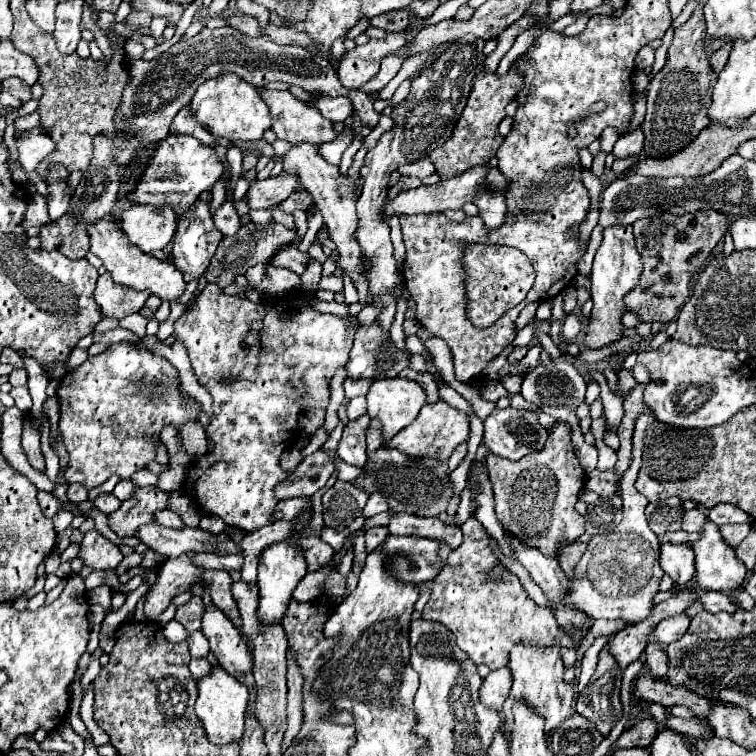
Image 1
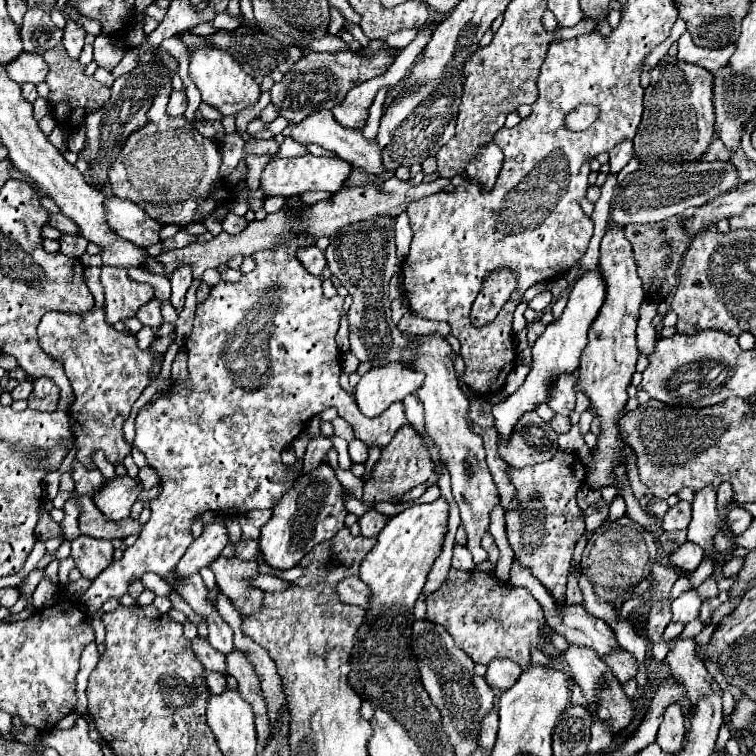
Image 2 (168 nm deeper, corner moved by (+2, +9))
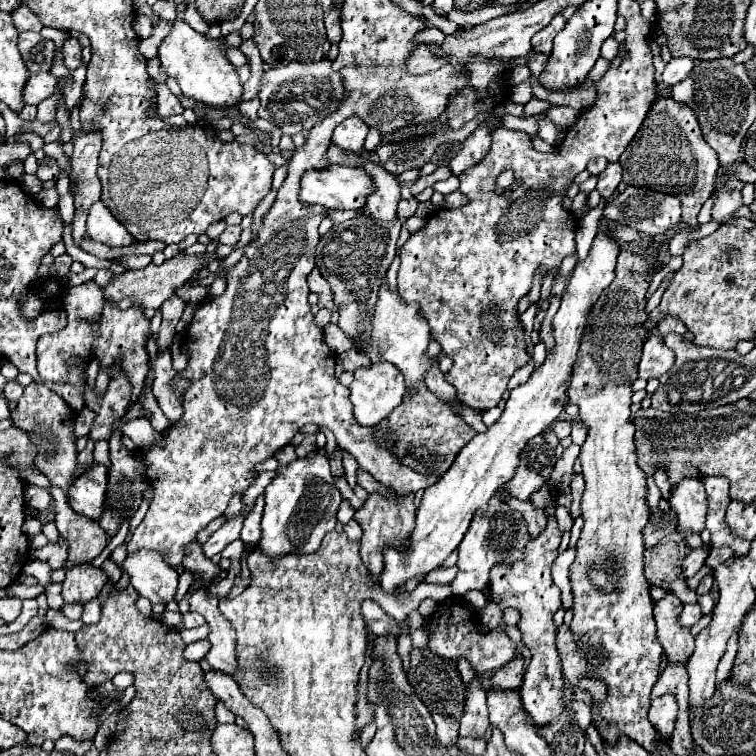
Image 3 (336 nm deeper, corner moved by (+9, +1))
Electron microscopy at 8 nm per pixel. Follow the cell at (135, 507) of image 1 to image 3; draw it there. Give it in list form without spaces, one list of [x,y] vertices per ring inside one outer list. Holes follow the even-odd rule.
[[[94,463],[82,475],[74,479],[68,489],[68,505],[90,519],[98,519],[102,513],[104,497],[106,497],[106,481],[108,481],[108,467]]]

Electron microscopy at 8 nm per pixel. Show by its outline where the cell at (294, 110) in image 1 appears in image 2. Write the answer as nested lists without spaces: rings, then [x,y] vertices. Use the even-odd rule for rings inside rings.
[[[317,111],[317,113],[305,117],[299,123],[289,123],[289,127],[291,127],[291,137],[299,143],[305,143],[305,145],[307,143],[317,143],[325,149],[331,149],[341,159],[349,161],[353,167],[365,169],[369,175],[379,175],[379,173],[385,171],[383,165],[381,165],[381,153],[377,149],[377,143],[365,139],[359,129],[349,129],[349,127],[343,127],[341,123],[337,123],[331,111]]]

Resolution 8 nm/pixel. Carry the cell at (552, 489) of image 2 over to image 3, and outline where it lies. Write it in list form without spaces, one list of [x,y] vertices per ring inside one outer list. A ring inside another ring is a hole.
[[[554,507],[546,509],[548,515],[548,527],[542,531],[540,537],[530,539],[524,551],[524,561],[518,561],[514,565],[498,565],[494,567],[492,579],[490,579],[490,599],[498,603],[498,607],[504,611],[508,607],[516,609],[520,613],[518,629],[522,633],[522,643],[530,649],[532,659],[524,675],[524,683],[520,687],[522,695],[522,705],[526,713],[532,717],[532,721],[538,727],[554,723],[564,711],[566,711],[566,701],[564,701],[564,677],[560,669],[560,657],[554,645],[556,629],[554,629],[554,613],[560,609],[560,589],[554,585],[550,569],[552,563],[558,555],[558,545],[560,545],[560,531],[556,527],[554,519]]]

